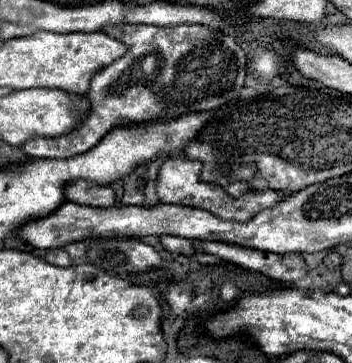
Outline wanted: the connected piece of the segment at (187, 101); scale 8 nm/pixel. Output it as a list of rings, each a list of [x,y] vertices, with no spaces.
[[[115,25],[103,31],[123,41],[129,53],[93,77],[87,93],[93,111],[87,121],[65,137],[31,139],[23,145],[29,157],[73,157],[95,147],[115,125],[155,121],[161,117],[171,119],[181,113],[203,109],[209,111],[239,97],[245,81],[247,57],[235,37],[217,37],[217,31],[203,25]]]

